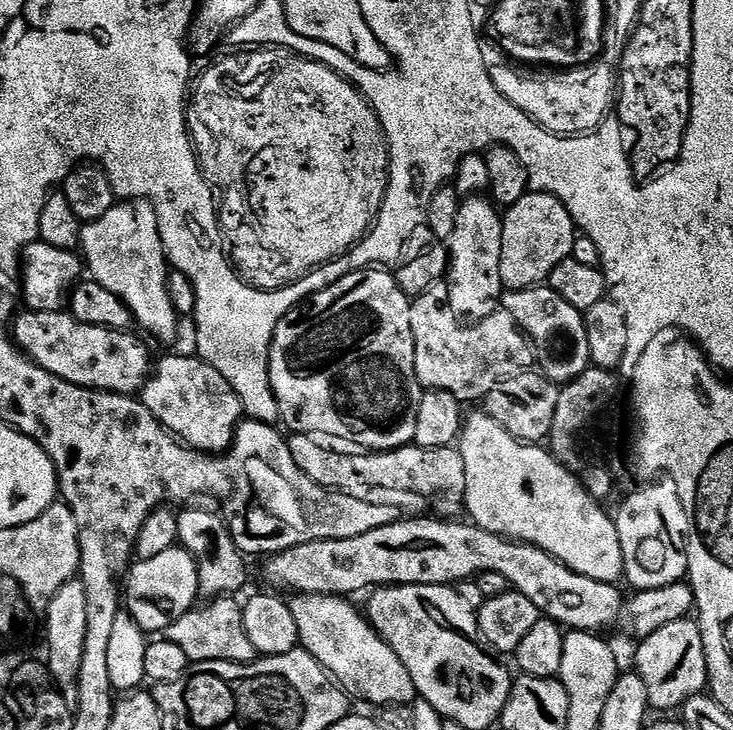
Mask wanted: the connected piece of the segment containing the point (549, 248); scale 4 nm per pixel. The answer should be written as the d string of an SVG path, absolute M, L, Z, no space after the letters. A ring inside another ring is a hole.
M529 191L518 202L507 205L502 216L502 282L505 289L517 292L523 288L543 285L558 266L569 259L578 235L576 223L568 213L568 207L549 192Z

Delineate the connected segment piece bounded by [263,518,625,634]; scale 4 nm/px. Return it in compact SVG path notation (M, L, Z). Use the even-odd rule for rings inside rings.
M444 518L436 520L395 520L390 526L382 526L378 530L370 530L370 534L358 534L358 538L345 540L315 540L288 548L284 552L269 555L263 561L264 576L272 584L280 588L289 588L292 594L322 594L323 596L347 597L348 592L360 592L363 588L375 589L377 586L395 586L397 584L447 584L468 582L481 572L502 574L515 591L526 594L534 606L547 619L568 630L577 632L599 633L608 623L615 621L620 615L620 607L625 597L620 596L616 584L598 582L594 578L586 578L574 570L558 562L550 554L532 544L522 544L503 536L495 536L485 528L478 528L471 522L449 522Z

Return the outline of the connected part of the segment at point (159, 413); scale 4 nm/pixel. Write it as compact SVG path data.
M192 356L157 359L154 371L144 382L142 402L162 427L189 448L213 454L227 452L242 419L240 399L218 370Z

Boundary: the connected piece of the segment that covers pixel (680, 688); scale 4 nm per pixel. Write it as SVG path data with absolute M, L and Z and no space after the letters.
M685 618L654 630L646 639L639 641L634 670L646 684L648 703L653 709L683 709L687 700L701 695L708 688L708 667L702 646L702 634L695 619Z

